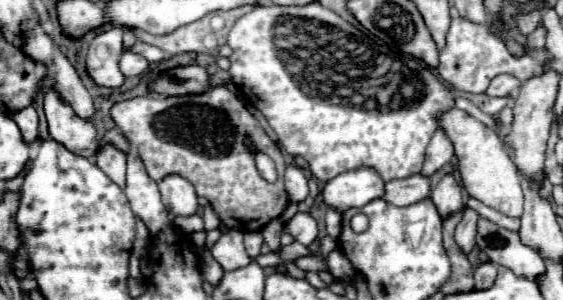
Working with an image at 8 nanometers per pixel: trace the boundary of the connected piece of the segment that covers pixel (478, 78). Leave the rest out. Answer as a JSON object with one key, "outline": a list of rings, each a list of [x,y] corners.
{"outline":[[[453,20],[451,34],[447,36],[447,46],[441,52],[441,64],[437,68],[439,76],[449,82],[455,90],[463,92],[485,92],[489,82],[499,74],[513,74],[521,82],[541,74],[541,60],[535,56],[509,56],[505,42],[489,32],[489,22],[473,24],[469,20]]]}

